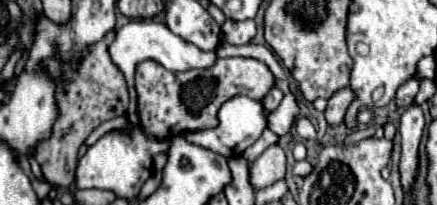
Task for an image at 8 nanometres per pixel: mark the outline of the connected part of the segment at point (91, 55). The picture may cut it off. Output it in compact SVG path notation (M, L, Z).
M108 32L98 44L90 46L86 58L80 62L80 70L72 70L68 62L60 62L58 58L46 60L46 66L50 68L52 76L58 80L56 100L58 100L60 116L54 124L54 132L50 140L38 142L34 158L40 164L44 178L54 186L68 188L74 184L78 150L88 138L88 134L96 126L100 126L100 122L122 116L128 110L128 86L124 74L118 70L118 66L110 60L108 54L108 46L112 44L112 40L114 40L114 32Z

